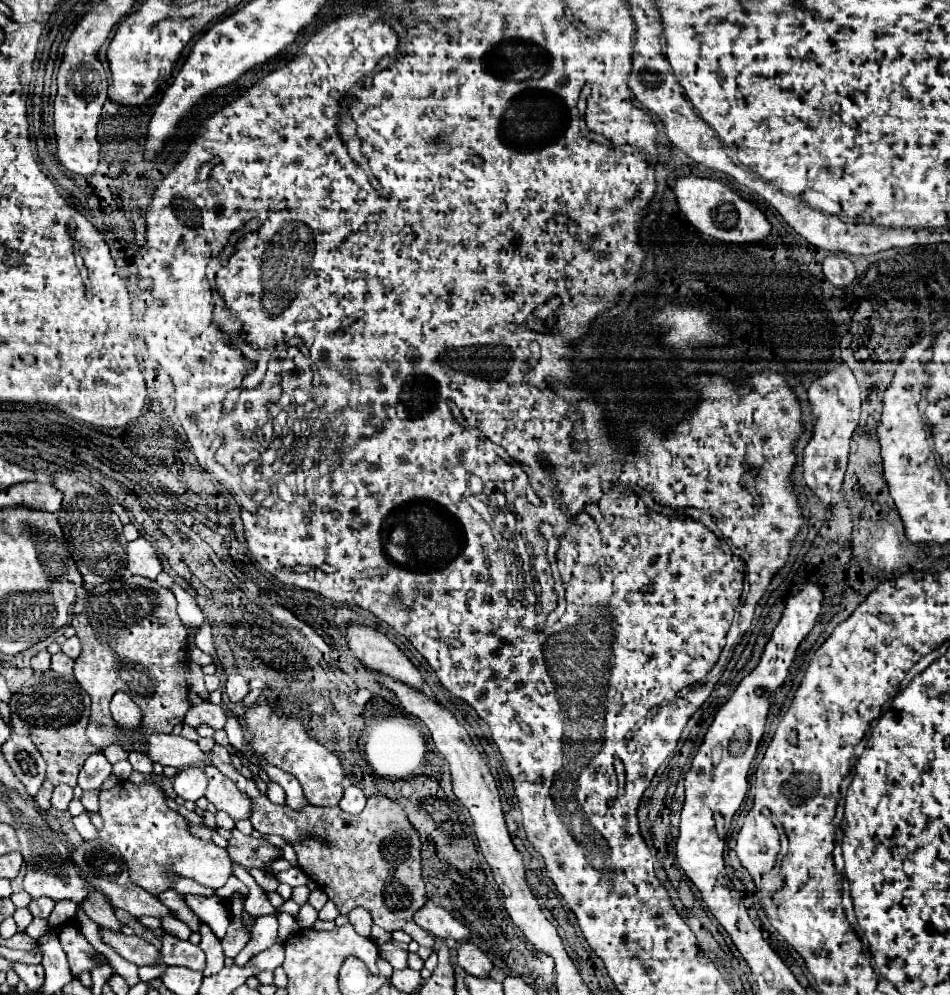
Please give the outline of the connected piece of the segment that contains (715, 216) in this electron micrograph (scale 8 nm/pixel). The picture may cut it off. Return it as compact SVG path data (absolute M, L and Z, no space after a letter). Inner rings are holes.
M682 176L676 180L676 198L680 210L686 214L686 218L696 226L700 232L718 238L722 242L758 242L770 234L770 222L766 216L752 206L750 202L742 200L736 192L732 192L728 186L708 180L708 178L696 178L696 176Z

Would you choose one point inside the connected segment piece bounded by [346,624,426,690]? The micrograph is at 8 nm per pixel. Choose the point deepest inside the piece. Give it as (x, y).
(372, 648)

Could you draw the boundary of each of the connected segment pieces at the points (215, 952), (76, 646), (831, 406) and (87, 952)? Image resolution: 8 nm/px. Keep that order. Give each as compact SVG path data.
M202 924L200 928L202 934L202 942L200 948L206 954L206 968L204 968L204 976L212 976L216 972L220 972L220 968L224 968L224 952L222 952L222 944L220 940L212 934L212 930L208 928L208 924Z
M74 636L74 638L68 638L64 644L62 644L62 652L70 658L78 658L80 656L80 640Z
M838 366L826 372L824 376L814 378L814 382L808 388L808 398L812 404L814 436L804 450L804 480L808 488L814 490L828 506L832 500L838 498L838 492L842 488L842 478L848 464L850 438L858 428L862 398L860 398L858 382L848 366Z
M70 922L66 924L60 932L58 932L58 938L60 938L60 944L70 960L70 968L74 974L82 972L82 970L92 970L96 968L96 964L92 962L92 946L86 944L86 938L82 932L78 932L78 928Z

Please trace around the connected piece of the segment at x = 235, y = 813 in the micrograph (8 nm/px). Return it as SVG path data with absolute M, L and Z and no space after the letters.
M206 766L206 776L210 780L206 798L216 810L224 810L232 820L246 820L252 814L250 798L236 788L236 784L226 778L218 768Z

